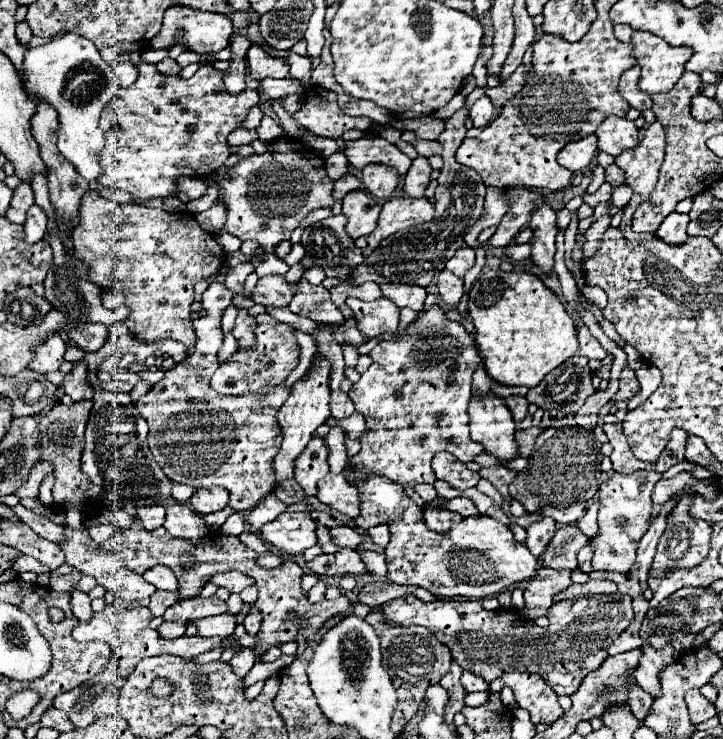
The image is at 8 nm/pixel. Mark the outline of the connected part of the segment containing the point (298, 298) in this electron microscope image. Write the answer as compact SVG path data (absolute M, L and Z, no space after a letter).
M306 278L298 282L296 294L288 306L294 314L312 318L324 324L340 324L342 312L330 302L330 292L324 286L312 286Z

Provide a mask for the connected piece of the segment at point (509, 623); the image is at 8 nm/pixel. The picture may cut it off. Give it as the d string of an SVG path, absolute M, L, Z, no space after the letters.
M620 592L610 596L580 596L564 602L572 606L576 600L578 620L572 624L572 628L554 634L548 632L548 628L542 630L532 620L526 620L508 608L488 612L478 600L436 600L426 604L416 596L404 596L384 604L380 610L384 612L386 622L392 626L418 624L432 630L434 636L450 648L456 664L476 676L482 676L486 682L492 682L510 670L536 672L554 688L556 694L572 696L582 684L584 676L606 660L608 646L634 620L632 598Z

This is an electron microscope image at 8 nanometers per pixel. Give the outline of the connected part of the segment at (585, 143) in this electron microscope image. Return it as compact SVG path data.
M592 134L592 136L586 136L582 140L566 144L558 152L558 164L568 168L568 170L580 172L582 168L586 168L592 162L596 152L598 152L598 138Z

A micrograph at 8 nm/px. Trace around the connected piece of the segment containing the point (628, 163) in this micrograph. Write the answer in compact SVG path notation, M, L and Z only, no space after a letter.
M654 122L652 126L648 126L648 128L644 130L644 138L640 140L640 144L638 144L636 148L624 150L624 152L616 158L616 166L622 168L622 172L626 174L626 182L624 182L624 184L628 184L628 186L632 188L632 192L634 192L632 198L630 198L630 202L624 206L622 224L620 224L620 230L624 232L624 236L626 236L628 240L640 242L640 240L652 240L652 238L656 238L656 234L634 234L632 228L630 228L630 222L632 222L632 214L634 214L636 206L650 196L650 192L654 190L654 186L656 186L656 182L658 182L658 170L660 170L660 166L662 166L664 146L666 146L666 132L664 132L664 128L662 128L660 122Z

